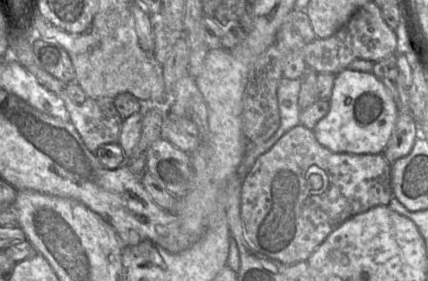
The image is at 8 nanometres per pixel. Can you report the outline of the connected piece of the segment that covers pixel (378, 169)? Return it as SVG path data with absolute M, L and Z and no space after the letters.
M298 125L287 131L267 152L260 155L242 180L240 216L247 242L259 253L283 264L307 261L314 250L328 235L352 216L365 212L375 206L388 206L393 197L390 175L391 163L382 154L334 153L323 147L315 138L311 129Z

